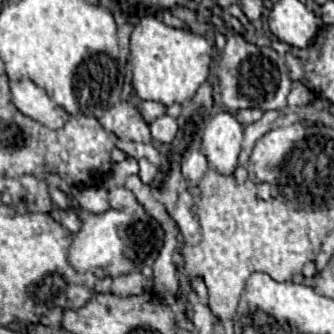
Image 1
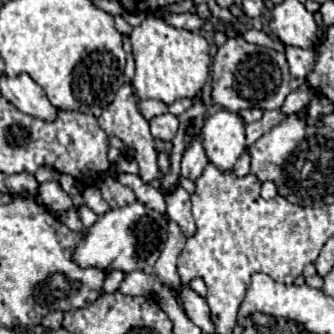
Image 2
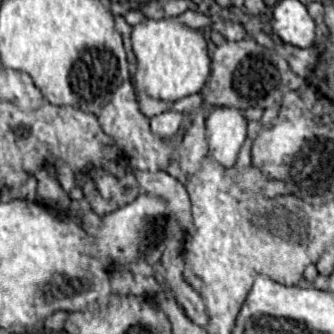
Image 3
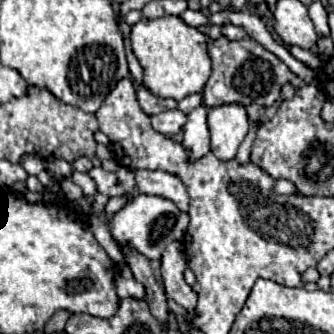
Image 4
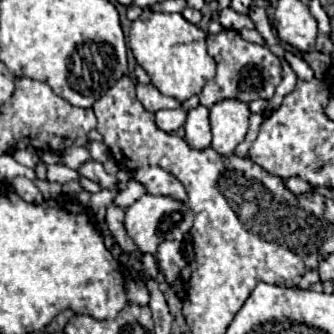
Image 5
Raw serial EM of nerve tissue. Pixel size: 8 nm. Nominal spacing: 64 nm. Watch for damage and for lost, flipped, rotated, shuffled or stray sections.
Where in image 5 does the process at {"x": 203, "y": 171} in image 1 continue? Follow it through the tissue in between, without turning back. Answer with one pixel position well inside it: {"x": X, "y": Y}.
{"x": 198, "y": 130}

